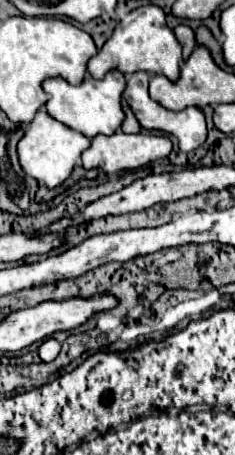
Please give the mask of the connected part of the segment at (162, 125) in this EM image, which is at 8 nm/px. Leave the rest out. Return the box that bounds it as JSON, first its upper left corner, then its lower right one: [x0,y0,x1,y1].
[122,71,206,153]

